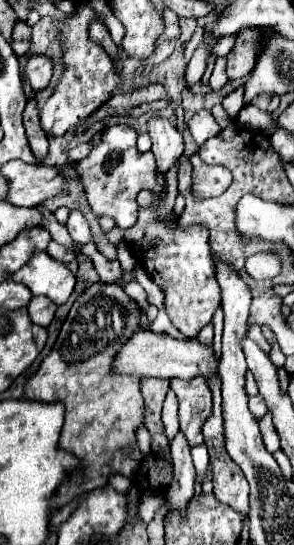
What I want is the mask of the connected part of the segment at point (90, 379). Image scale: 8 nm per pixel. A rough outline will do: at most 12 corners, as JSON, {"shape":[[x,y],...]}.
{"shape":[[120,283],[74,301],[26,397],[62,401],[80,469],[60,509],[136,479],[142,377],[114,371],[144,321]]}

